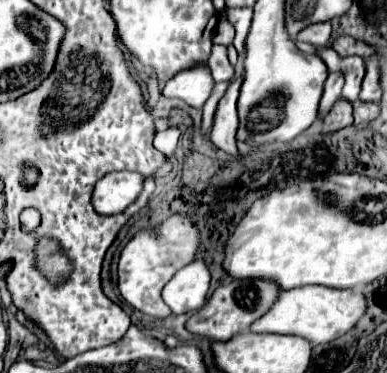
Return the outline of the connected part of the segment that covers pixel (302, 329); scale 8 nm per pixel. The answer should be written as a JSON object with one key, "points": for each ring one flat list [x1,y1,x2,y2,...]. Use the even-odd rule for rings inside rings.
{"points":[[302,286,294,290,282,290,270,308,258,322,250,326,252,332,292,334,306,338,312,346,332,342,346,334,366,312,366,298,358,290,336,290,326,286]]}

